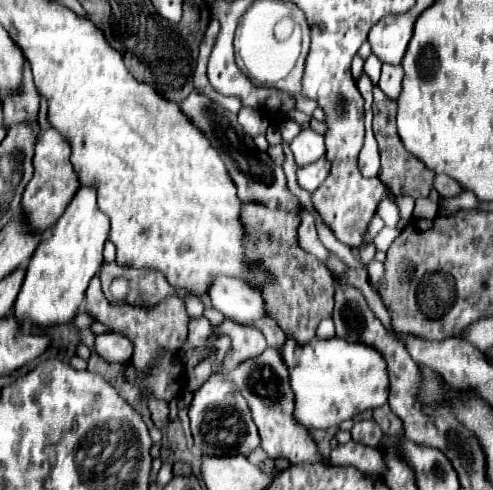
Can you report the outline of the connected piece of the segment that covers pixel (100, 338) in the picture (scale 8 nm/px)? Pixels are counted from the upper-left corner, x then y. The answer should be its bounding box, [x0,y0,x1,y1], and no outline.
[94,332,132,364]

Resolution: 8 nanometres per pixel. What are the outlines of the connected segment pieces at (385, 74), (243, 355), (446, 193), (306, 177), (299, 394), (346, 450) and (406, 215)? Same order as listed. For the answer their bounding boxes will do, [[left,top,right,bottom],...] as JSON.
[[378,64,404,100],[216,318,266,370],[434,174,464,198],[298,158,328,190],[280,336,388,430],[330,440,386,474],[398,196,415,220]]

